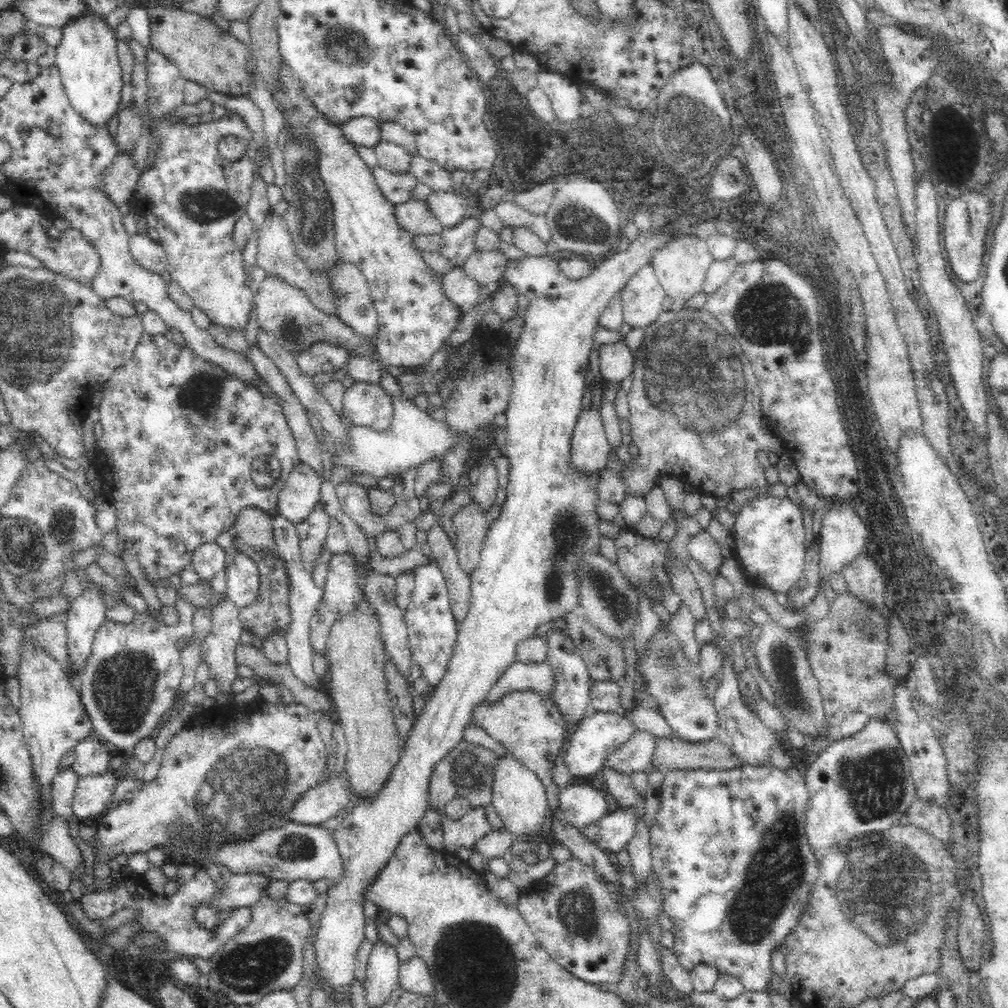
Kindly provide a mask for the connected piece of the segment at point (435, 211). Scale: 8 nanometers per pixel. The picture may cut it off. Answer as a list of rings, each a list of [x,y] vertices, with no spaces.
[[[432,190],[424,200],[424,204],[443,228],[454,226],[458,221],[462,221],[467,208],[464,195],[452,190],[450,192]]]

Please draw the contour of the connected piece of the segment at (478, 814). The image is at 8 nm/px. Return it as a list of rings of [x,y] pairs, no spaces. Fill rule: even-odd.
[[[486,806],[471,807],[460,818],[453,819],[441,811],[441,823],[444,852],[455,853],[460,847],[471,847],[474,840],[482,838],[492,832],[490,820],[486,816]]]

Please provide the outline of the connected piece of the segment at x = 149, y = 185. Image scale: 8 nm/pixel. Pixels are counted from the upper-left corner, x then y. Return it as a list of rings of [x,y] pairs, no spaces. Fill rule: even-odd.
[[[236,112],[224,114],[213,123],[185,125],[182,122],[173,127],[162,125],[159,132],[163,138],[161,155],[154,168],[140,175],[131,201],[137,213],[146,218],[148,226],[158,232],[160,244],[167,254],[167,270],[171,280],[188,294],[196,308],[208,316],[210,324],[244,335],[252,314],[252,304],[255,303],[255,291],[245,283],[246,262],[242,249],[235,245],[233,230],[240,216],[248,212],[256,158],[254,136],[242,116]],[[224,134],[244,140],[245,150],[238,160],[219,155],[218,138]]]

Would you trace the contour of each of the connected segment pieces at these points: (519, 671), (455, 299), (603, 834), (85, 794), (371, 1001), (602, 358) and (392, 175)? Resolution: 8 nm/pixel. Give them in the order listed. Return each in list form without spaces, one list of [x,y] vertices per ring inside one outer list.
[[[514,661],[490,688],[484,703],[496,704],[503,696],[514,690],[538,689],[541,692],[551,692],[553,688],[552,671],[546,661],[541,663],[519,663]]]
[[[452,267],[444,274],[440,273],[440,291],[452,304],[461,307],[464,313],[472,310],[471,305],[476,300],[478,288],[478,284],[464,277],[461,267]]]
[[[610,809],[596,822],[578,829],[578,833],[600,850],[615,855],[625,848],[632,838],[632,813]]]
[[[110,771],[80,776],[74,788],[73,816],[83,820],[103,814],[118,781]]]
[[[380,937],[372,946],[364,978],[367,1003],[372,1007],[396,988],[399,980],[400,958],[397,945]]]
[[[624,341],[601,344],[599,349],[599,368],[603,381],[620,384],[631,375],[632,351]]]
[[[380,165],[371,168],[373,179],[376,181],[376,190],[380,196],[391,205],[406,202],[412,197],[412,190],[418,180],[408,172],[390,172]]]

